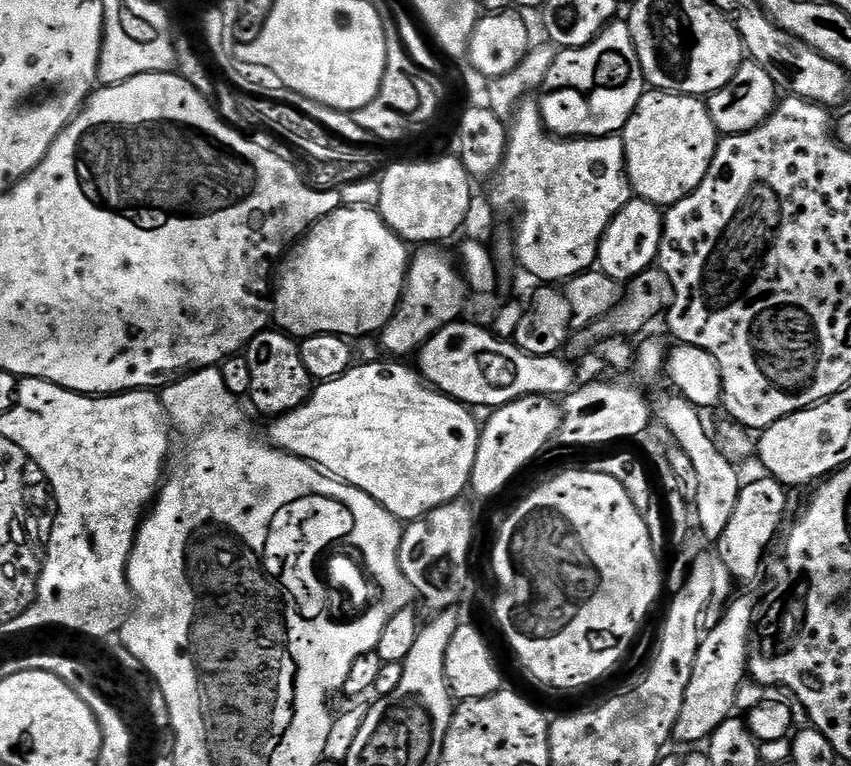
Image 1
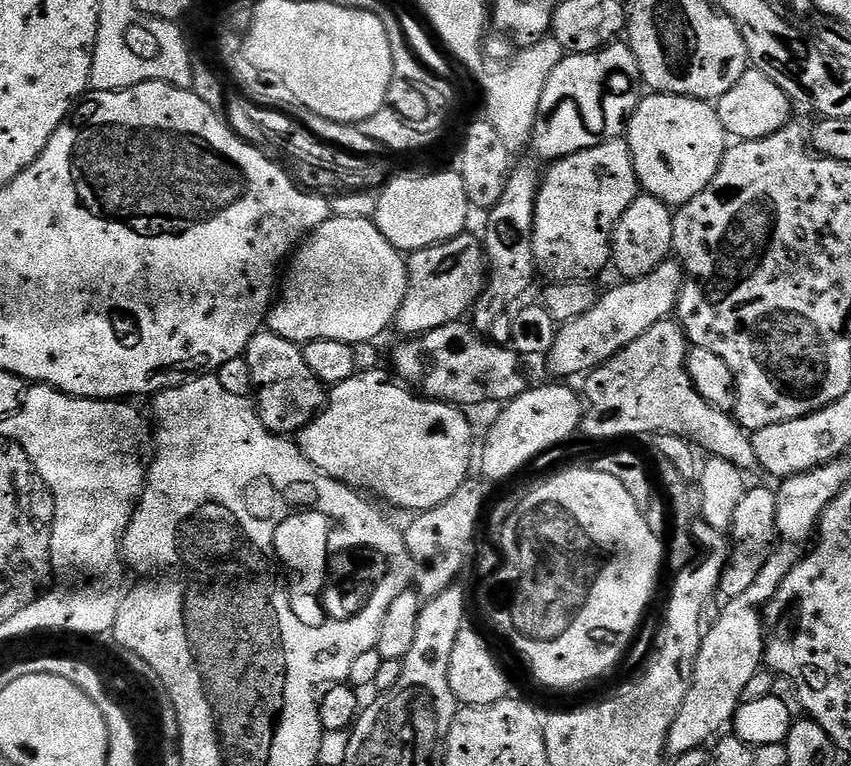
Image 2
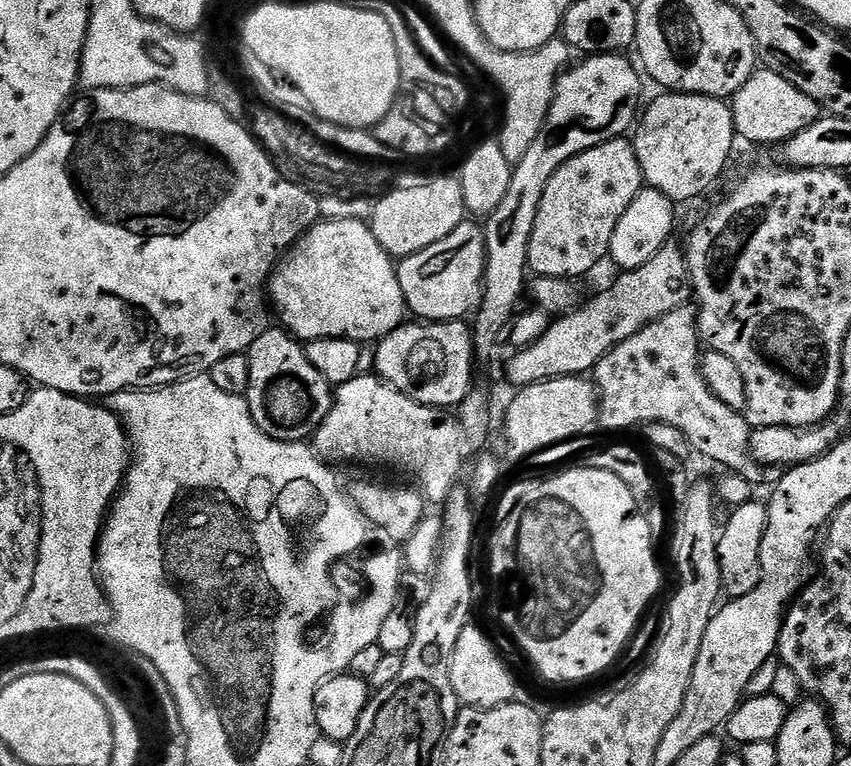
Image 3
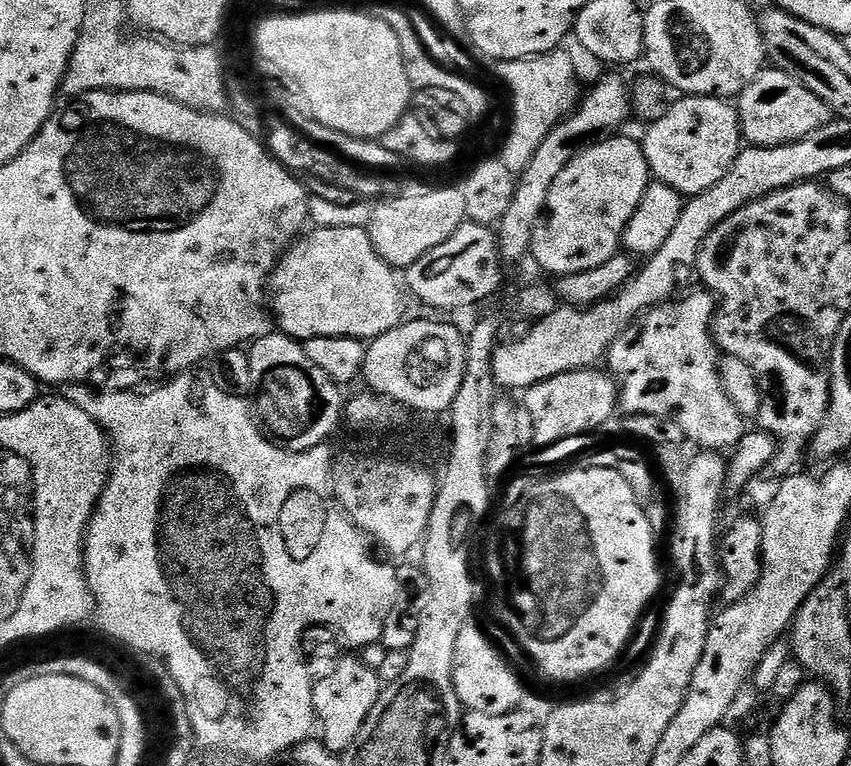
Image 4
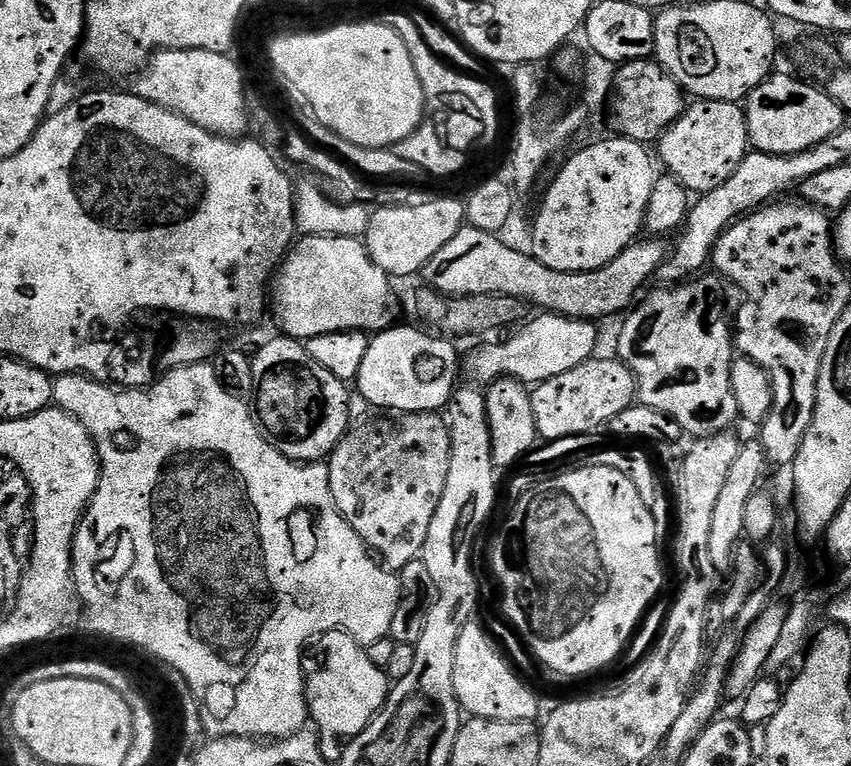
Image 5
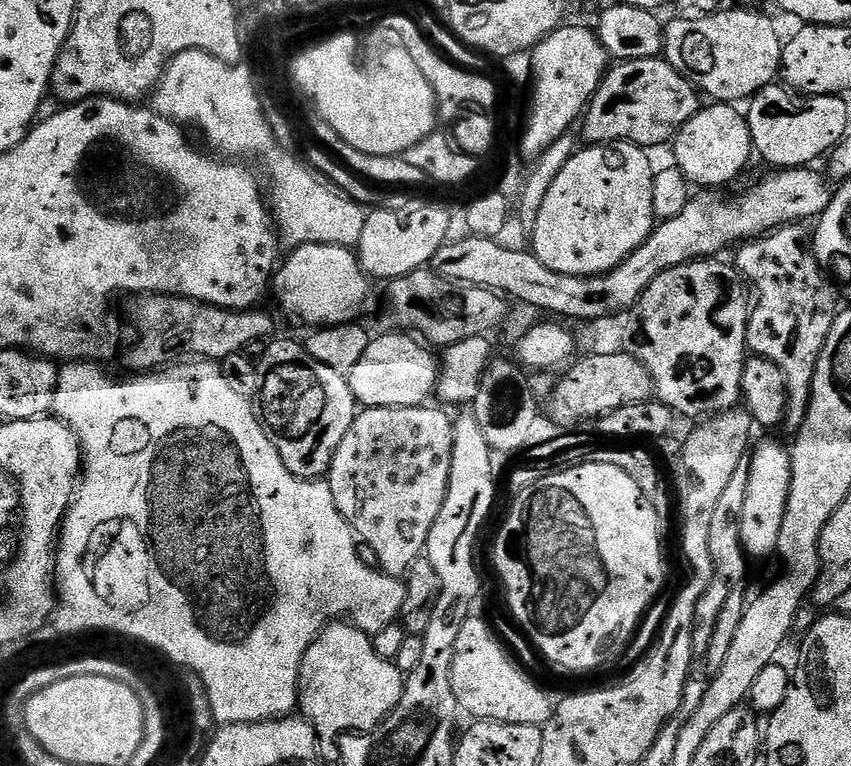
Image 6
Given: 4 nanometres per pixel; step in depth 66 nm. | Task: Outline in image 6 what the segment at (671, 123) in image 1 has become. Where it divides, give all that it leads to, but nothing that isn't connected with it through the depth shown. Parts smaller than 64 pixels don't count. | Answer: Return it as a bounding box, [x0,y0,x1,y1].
[675,102,754,190]

